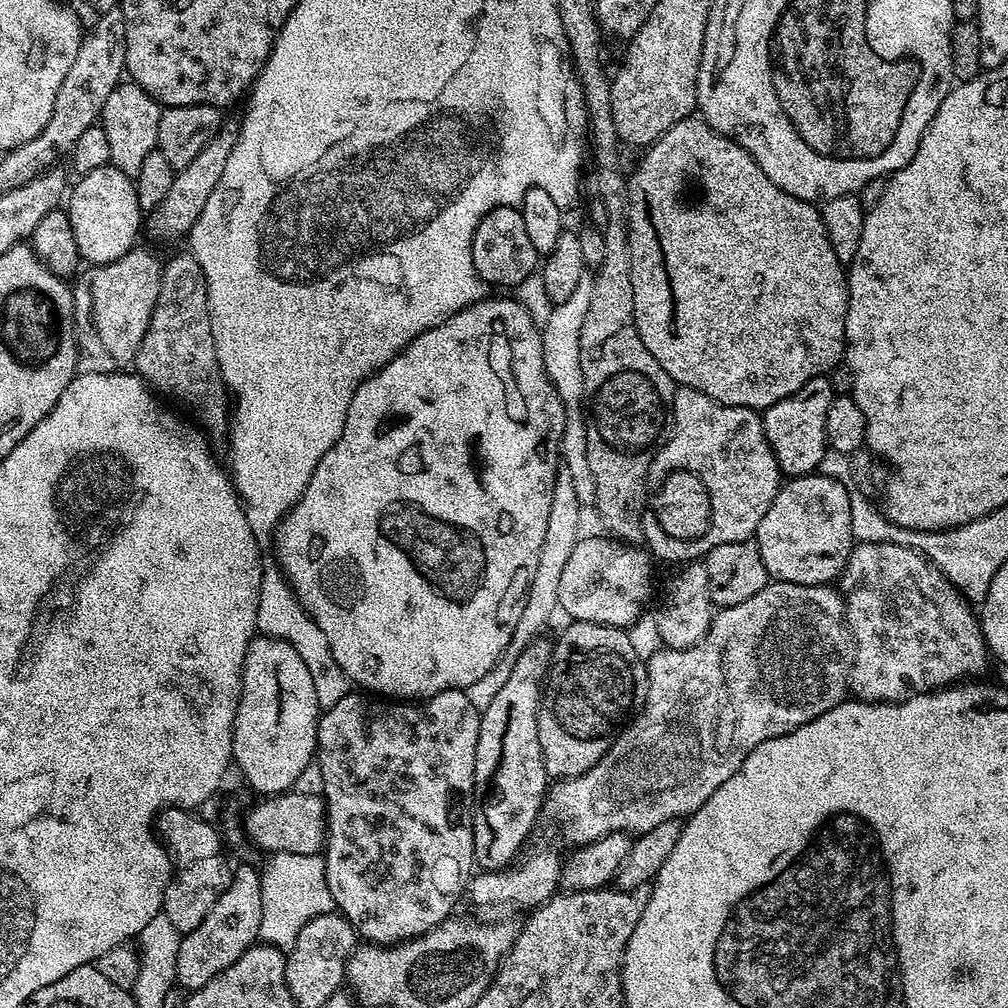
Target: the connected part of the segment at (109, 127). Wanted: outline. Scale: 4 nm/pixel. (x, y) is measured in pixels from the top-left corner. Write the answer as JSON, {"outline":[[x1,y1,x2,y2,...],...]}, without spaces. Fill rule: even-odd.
{"outline":[[121,82,106,99,99,114,98,123,106,130,106,139,110,141,110,163,122,170,122,174,136,177,138,169,146,159,146,154,156,151,158,138,158,118,162,111,153,96,148,96,131,82]]}

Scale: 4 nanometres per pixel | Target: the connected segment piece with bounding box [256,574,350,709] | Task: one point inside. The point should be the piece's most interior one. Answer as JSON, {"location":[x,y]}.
{"location":[279,613]}

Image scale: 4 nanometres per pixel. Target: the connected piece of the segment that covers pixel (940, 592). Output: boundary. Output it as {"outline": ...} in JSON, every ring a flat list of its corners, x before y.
{"outline":[[857,543,838,577,838,588,844,597,846,627,854,641,848,692,855,699,869,704,899,702,913,694,983,677,980,675,988,668,990,653,977,613,923,552,901,544]]}

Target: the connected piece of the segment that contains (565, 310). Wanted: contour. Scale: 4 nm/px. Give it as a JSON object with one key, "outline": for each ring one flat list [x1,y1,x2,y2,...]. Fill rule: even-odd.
{"outline":[[586,274,579,279,577,289,570,294,566,302,553,307,550,318,542,326,541,340,543,342,544,372,555,386,561,402,564,404,565,413,574,413,581,410,584,397,584,383,582,382,582,368,580,362,580,332,582,323,585,322,587,307,590,306,593,294,594,278]]}

